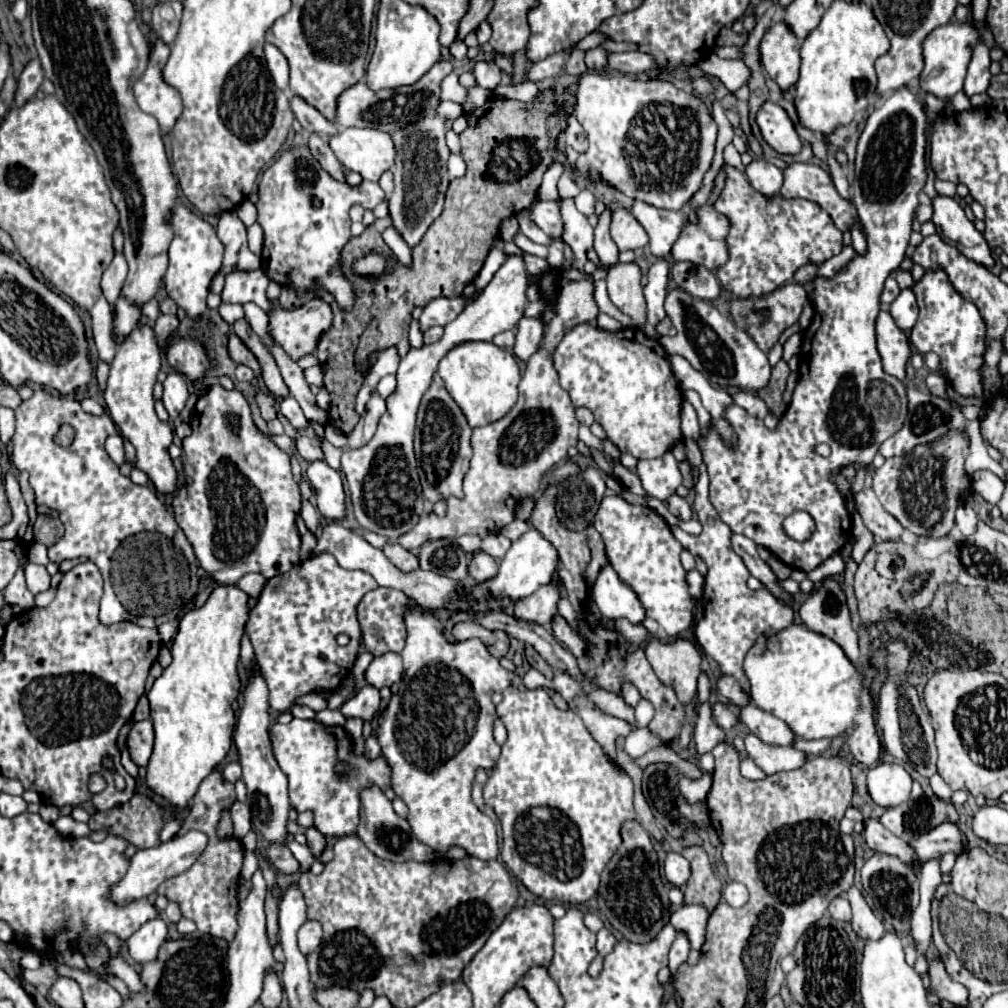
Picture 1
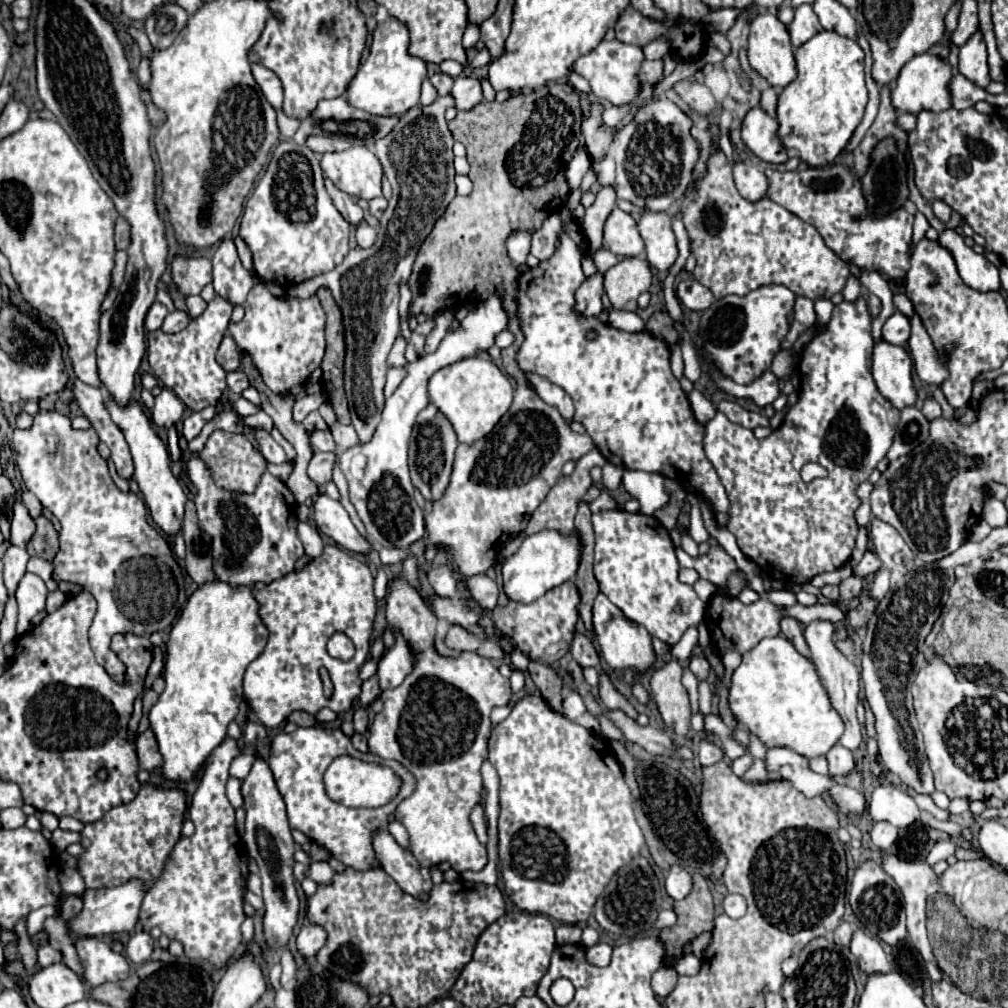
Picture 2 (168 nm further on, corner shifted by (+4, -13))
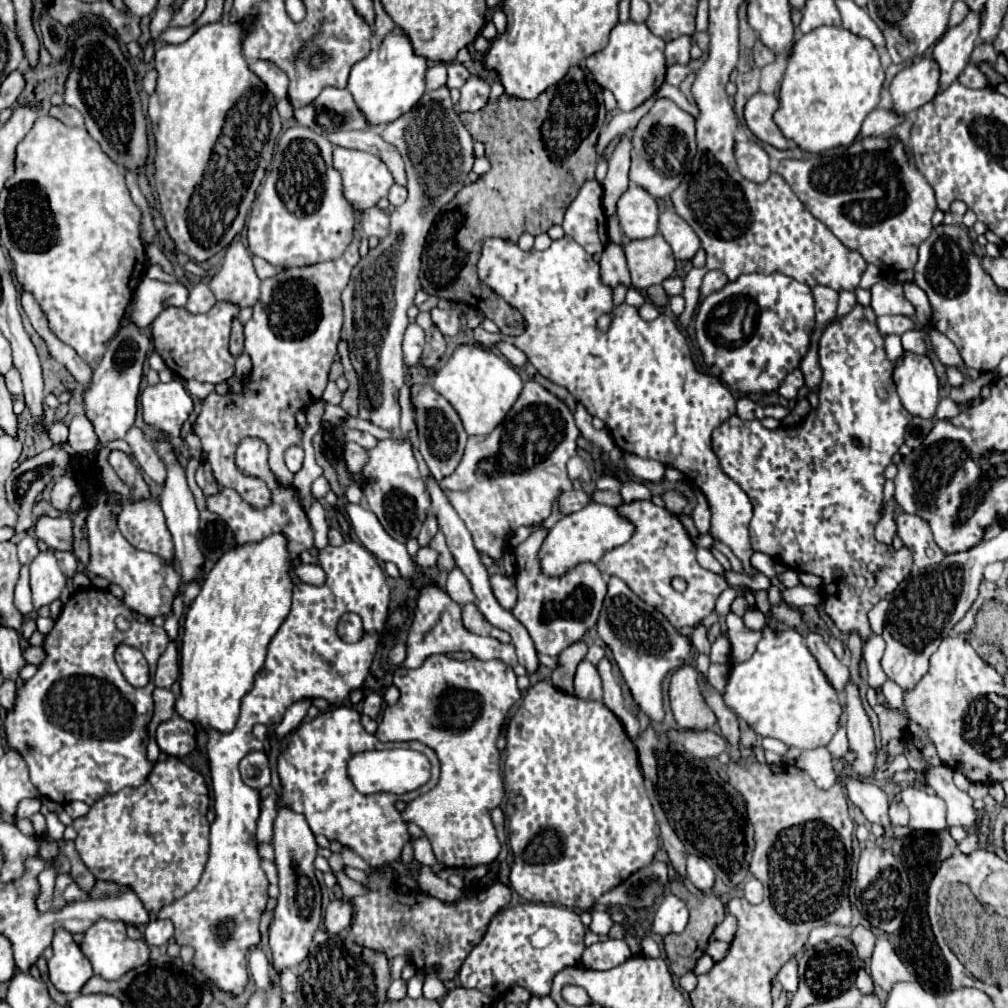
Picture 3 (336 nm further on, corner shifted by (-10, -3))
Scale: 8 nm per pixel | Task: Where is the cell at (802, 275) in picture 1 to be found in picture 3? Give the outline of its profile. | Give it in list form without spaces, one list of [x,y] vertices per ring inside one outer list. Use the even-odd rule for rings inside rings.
[[[782,272],[774,274],[744,274],[736,282],[728,282],[720,292],[706,296],[696,314],[696,338],[712,374],[730,388],[750,392],[772,392],[780,386],[784,376],[798,368],[804,358],[810,334],[814,330],[814,300],[808,284],[792,280]]]

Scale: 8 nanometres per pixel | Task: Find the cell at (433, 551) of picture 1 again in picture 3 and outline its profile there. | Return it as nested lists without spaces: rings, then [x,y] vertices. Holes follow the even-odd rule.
[[[452,568],[452,570],[448,572],[446,590],[448,590],[448,596],[450,596],[456,604],[460,604],[460,606],[474,602],[472,588],[470,588],[466,576],[460,572],[460,568]]]

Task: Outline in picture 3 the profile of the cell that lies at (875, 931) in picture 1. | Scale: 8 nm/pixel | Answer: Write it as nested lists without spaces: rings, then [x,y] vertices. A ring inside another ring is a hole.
[[[886,938],[876,940],[874,954],[870,958],[870,976],[874,984],[878,984],[886,992],[892,988],[894,982],[912,980],[908,968],[902,964],[902,960],[898,958],[898,954]]]

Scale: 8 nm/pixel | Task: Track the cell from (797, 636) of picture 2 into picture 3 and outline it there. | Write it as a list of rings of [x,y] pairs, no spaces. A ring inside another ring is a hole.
[[[808,632],[806,636],[806,646],[810,648],[810,652],[814,654],[814,658],[818,660],[820,668],[824,670],[824,674],[828,676],[828,680],[832,682],[832,686],[838,690],[838,694],[842,694],[844,684],[848,682],[850,674],[848,668],[834,656],[834,652],[830,650],[830,646],[824,642],[824,638],[818,632]]]

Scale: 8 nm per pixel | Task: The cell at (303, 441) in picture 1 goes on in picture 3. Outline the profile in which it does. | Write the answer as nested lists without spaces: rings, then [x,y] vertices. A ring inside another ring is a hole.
[[[346,442],[344,444],[344,462],[346,462],[346,468],[348,472],[352,474],[358,474],[362,470],[362,466],[366,464],[368,456],[366,456],[366,450],[354,442]]]

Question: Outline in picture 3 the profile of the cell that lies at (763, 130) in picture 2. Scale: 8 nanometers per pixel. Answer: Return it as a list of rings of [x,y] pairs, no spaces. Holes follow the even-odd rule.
[[[758,92],[754,94],[744,108],[744,118],[748,128],[754,132],[754,136],[778,150],[786,150],[788,148],[788,140],[784,138],[784,134],[780,132],[780,128],[776,128],[776,122],[772,120],[772,112],[776,112],[778,108],[778,98],[772,94],[764,94]]]

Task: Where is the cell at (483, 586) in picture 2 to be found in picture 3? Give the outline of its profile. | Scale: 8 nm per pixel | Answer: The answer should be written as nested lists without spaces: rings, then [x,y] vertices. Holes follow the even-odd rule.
[[[492,574],[490,584],[492,584],[492,592],[494,592],[496,600],[506,610],[512,610],[512,606],[516,604],[516,586],[514,586],[514,580],[508,578],[506,574]]]

